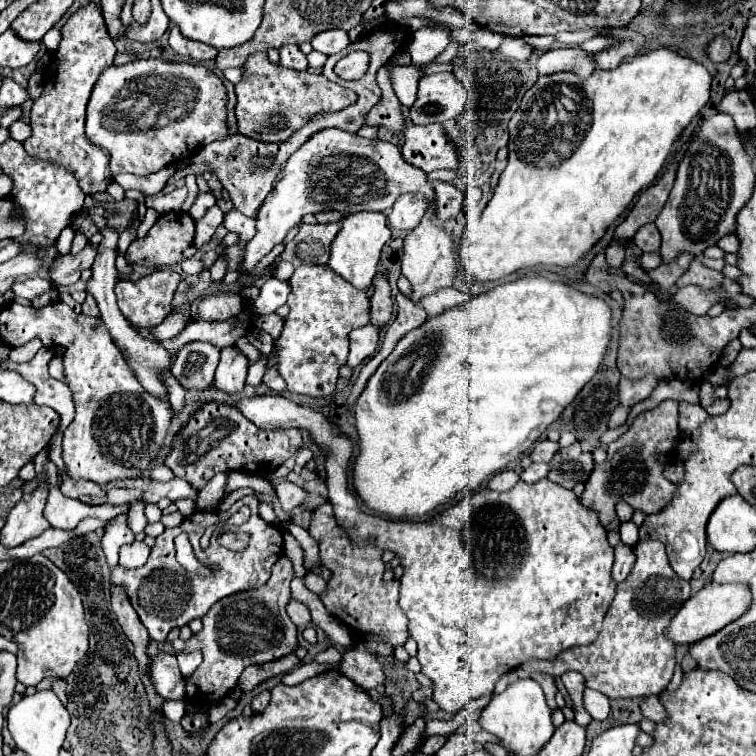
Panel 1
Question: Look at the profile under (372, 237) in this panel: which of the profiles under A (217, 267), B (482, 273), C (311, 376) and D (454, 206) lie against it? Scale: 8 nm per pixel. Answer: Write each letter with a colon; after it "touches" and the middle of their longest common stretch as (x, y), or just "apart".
A: apart
B: apart
C: touches (344, 279)
D: apart

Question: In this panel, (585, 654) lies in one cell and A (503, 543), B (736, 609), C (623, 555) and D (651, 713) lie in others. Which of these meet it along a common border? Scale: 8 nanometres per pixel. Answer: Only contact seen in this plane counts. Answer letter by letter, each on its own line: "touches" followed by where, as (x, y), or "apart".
A: touches (579, 645)
B: touches (671, 621)
C: touches (632, 568)
D: touches (649, 694)

